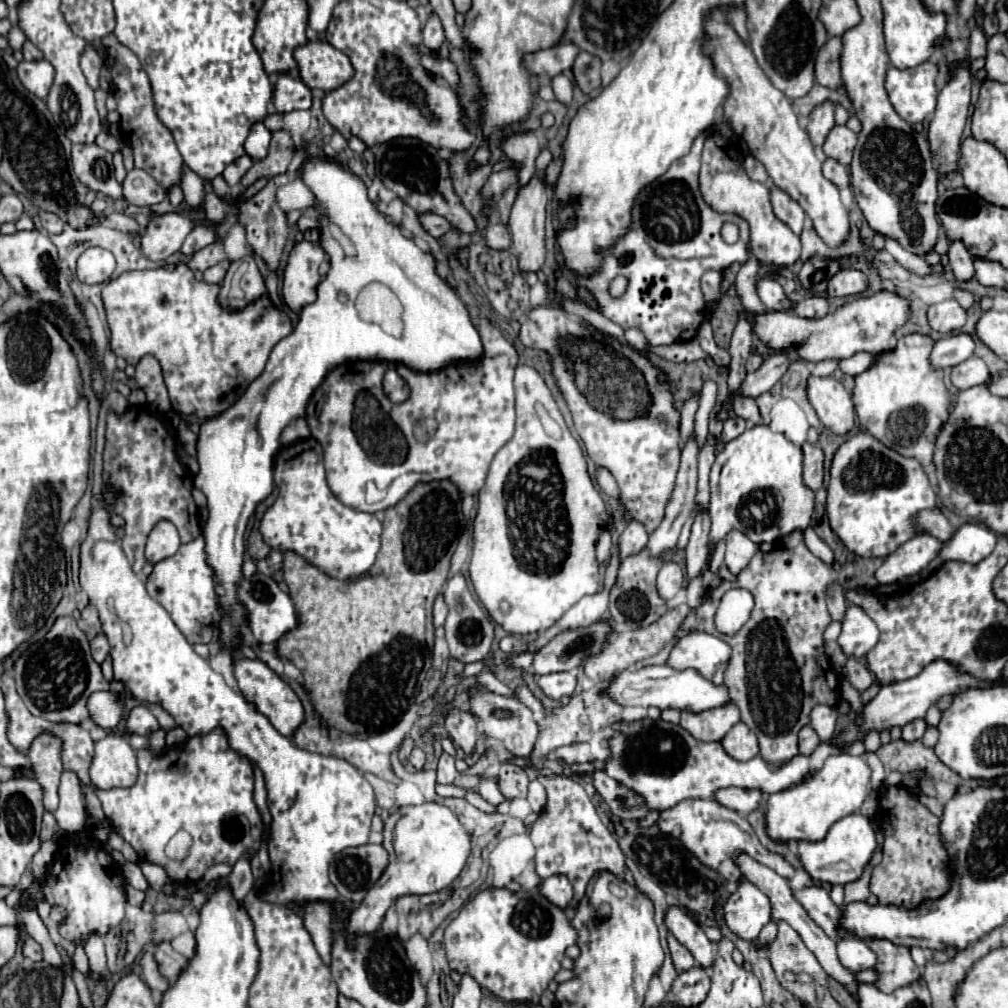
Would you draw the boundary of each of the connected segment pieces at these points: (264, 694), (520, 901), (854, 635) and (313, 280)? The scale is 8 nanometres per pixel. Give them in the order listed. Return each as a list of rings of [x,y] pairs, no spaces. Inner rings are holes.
[[[241,658],[239,668],[235,668],[235,680],[237,680],[239,692],[245,696],[245,700],[251,702],[257,708],[257,712],[261,712],[279,734],[283,734],[287,738],[295,736],[295,730],[305,722],[305,710],[303,710],[301,700],[297,698],[297,694],[291,690],[291,686],[287,682],[283,682],[261,660],[249,660],[249,658]]]
[[[489,888],[479,892],[469,904],[465,904],[459,916],[445,930],[445,952],[451,970],[461,976],[473,976],[479,986],[487,988],[495,996],[507,1002],[523,1002],[537,1004],[549,980],[559,972],[561,960],[565,956],[565,948],[575,944],[577,932],[571,928],[565,912],[549,900],[545,900],[537,890],[521,890],[509,892],[505,888]]]
[[[849,606],[845,610],[843,630],[839,636],[839,646],[845,656],[855,656],[857,660],[863,660],[865,654],[877,644],[877,640],[879,630],[875,622],[859,606]]]
[[[303,240],[291,250],[283,272],[283,298],[293,312],[299,312],[317,298],[319,266],[323,260],[325,252],[317,242]]]

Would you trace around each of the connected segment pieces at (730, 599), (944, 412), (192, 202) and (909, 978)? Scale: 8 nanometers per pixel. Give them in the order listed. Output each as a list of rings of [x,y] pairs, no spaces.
[[[731,588],[721,598],[715,624],[723,634],[737,632],[745,620],[749,620],[749,612],[753,610],[753,594],[745,588]]]
[[[909,334],[899,338],[895,350],[883,352],[873,362],[871,368],[855,376],[855,388],[853,388],[853,402],[855,402],[859,422],[887,448],[893,448],[901,456],[917,458],[923,466],[931,464],[937,432],[941,430],[941,424],[949,418],[949,394],[943,384],[943,372],[931,370],[929,366],[931,348],[933,348],[933,340],[923,334]]]
[[[187,166],[183,168],[183,182],[181,182],[181,190],[185,194],[185,202],[191,210],[199,210],[205,206],[205,186],[203,186],[203,180],[193,172],[189,170]]]
[[[869,938],[865,942],[877,954],[877,962],[873,968],[877,972],[875,986],[879,990],[891,994],[897,988],[911,986],[921,978],[921,970],[913,962],[911,950],[907,946],[897,946],[881,938]]]

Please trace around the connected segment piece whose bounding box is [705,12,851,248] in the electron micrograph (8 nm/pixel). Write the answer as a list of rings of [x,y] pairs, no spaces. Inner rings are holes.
[[[713,12],[713,16],[709,16],[705,30],[705,52],[713,52],[717,74],[725,76],[731,86],[729,96],[723,104],[725,120],[739,136],[743,136],[751,154],[765,166],[771,182],[779,190],[787,192],[805,210],[819,238],[829,248],[839,248],[849,238],[849,216],[839,198],[837,186],[823,176],[821,162],[815,158],[807,132],[799,126],[793,104],[763,74],[763,70],[755,62],[751,48],[741,42],[741,38],[735,34],[725,16],[721,16],[721,12]]]

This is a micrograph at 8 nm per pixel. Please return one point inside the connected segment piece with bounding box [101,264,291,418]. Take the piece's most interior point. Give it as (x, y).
(209, 356)

